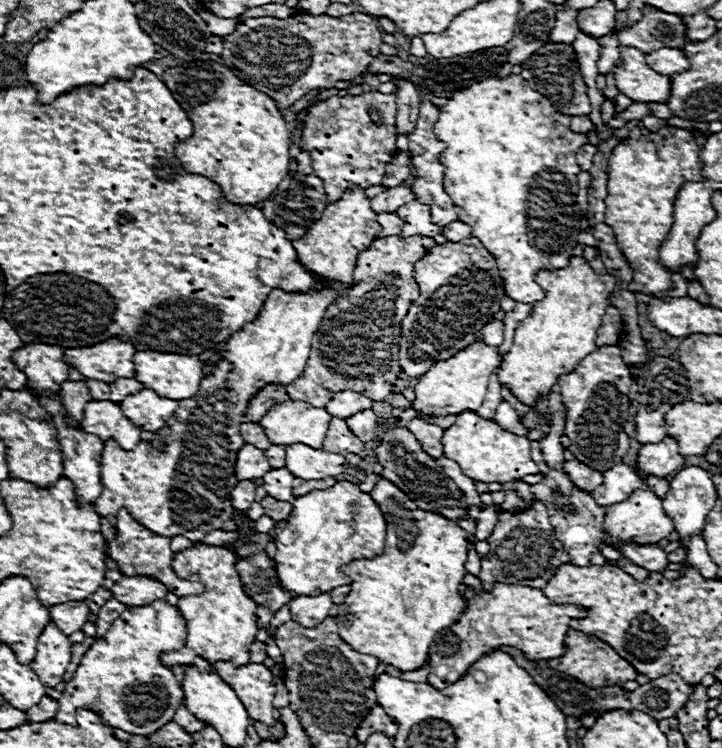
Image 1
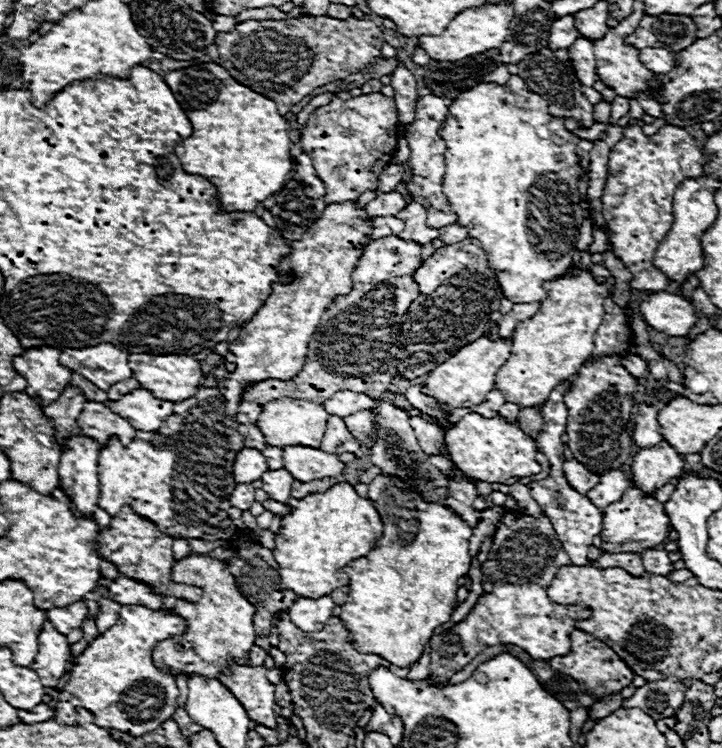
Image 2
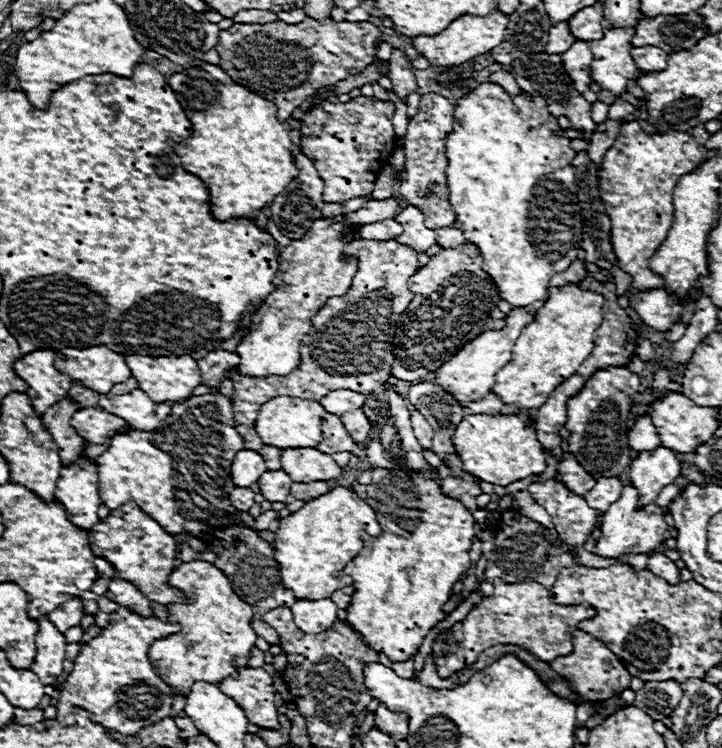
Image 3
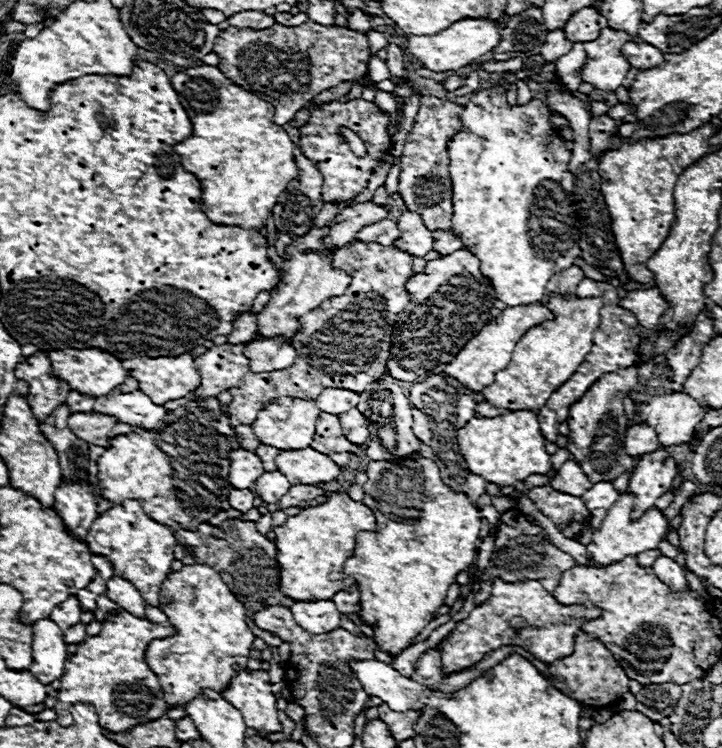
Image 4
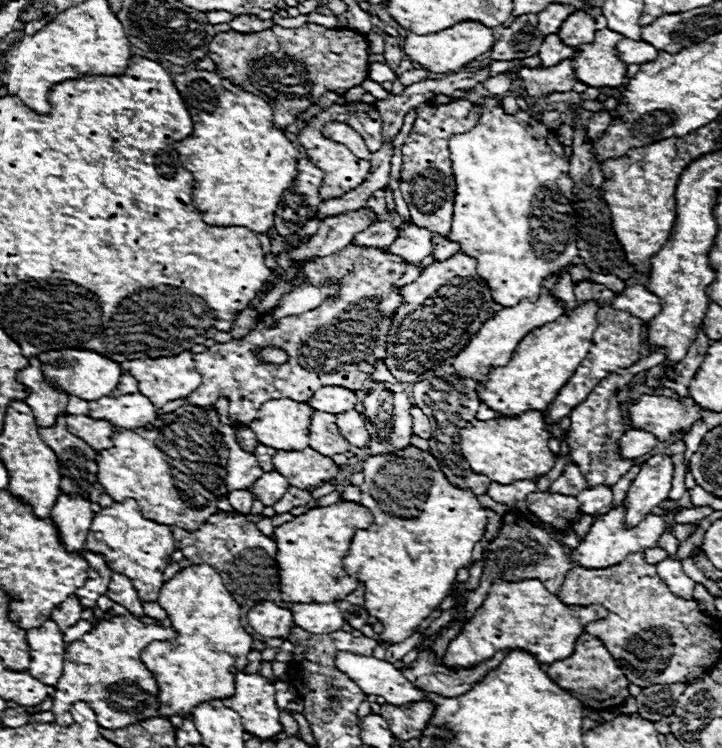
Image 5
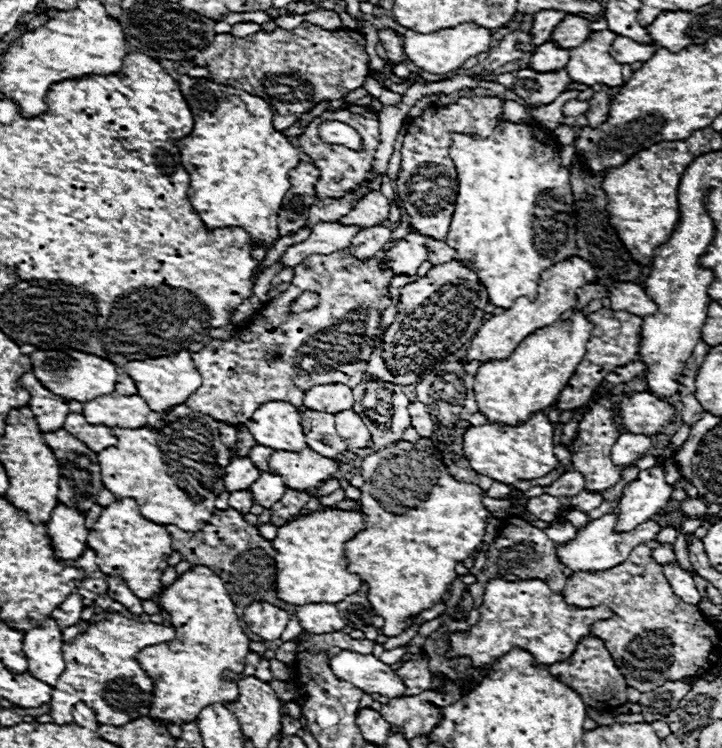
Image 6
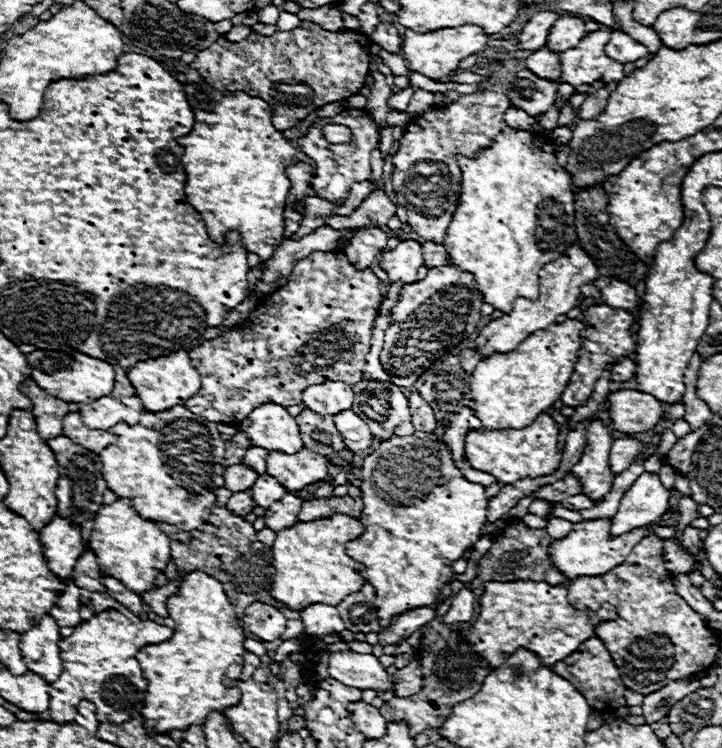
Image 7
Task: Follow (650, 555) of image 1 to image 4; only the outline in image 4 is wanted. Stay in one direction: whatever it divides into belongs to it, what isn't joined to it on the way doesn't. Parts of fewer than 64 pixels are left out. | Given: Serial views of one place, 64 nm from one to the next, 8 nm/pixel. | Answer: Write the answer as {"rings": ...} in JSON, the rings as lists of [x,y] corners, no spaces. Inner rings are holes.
{"rings":[[[660,556],[660,560],[656,560],[656,564],[652,564],[652,568],[654,568],[656,576],[660,580],[664,580],[664,584],[668,584],[674,592],[686,592],[690,588],[684,568],[678,562],[674,562],[672,558]]]}

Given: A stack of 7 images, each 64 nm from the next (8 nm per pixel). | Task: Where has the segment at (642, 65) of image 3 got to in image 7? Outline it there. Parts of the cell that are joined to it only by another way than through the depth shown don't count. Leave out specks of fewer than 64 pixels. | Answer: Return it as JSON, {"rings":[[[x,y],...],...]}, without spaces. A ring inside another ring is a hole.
{"rings":[[[614,30],[610,34],[610,40],[604,46],[604,52],[606,52],[606,56],[610,56],[612,60],[622,62],[622,64],[636,62],[638,58],[644,58],[650,54],[648,48],[644,48],[640,42],[630,38],[626,32],[618,32],[618,30]]]}

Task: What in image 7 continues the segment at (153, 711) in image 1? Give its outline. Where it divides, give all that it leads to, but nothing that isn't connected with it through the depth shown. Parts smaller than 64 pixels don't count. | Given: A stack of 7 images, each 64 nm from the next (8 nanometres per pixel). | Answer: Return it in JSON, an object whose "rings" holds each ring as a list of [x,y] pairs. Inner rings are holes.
{"rings":[[[114,609],[94,614],[92,618],[82,620],[74,628],[72,636],[60,640],[58,648],[64,662],[64,672],[52,686],[56,690],[76,692],[76,696],[82,700],[90,700],[96,706],[98,722],[122,724],[132,714],[142,712],[144,694],[148,688],[148,680],[142,676],[140,664],[134,656],[126,658],[126,654],[136,654],[146,644],[160,644],[170,640],[172,634],[174,630],[168,626],[156,624],[152,620],[132,622]]]}

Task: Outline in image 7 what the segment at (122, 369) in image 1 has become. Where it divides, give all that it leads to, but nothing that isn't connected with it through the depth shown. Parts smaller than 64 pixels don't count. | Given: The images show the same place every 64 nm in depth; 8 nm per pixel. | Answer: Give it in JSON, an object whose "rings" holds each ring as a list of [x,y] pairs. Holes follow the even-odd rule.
{"rings":[[[34,350],[26,354],[28,366],[32,370],[32,380],[44,388],[50,396],[56,396],[64,402],[74,402],[74,404],[92,404],[94,400],[108,396],[114,388],[114,368],[112,364],[86,356],[78,350],[72,354],[66,352],[56,352],[56,350]]]}

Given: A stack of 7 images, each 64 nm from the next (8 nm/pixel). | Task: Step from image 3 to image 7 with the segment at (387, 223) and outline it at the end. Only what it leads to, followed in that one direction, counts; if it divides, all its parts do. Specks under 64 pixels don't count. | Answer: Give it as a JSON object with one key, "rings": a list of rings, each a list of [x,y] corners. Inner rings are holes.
{"rings":[[[366,228],[366,230],[360,230],[350,240],[350,246],[344,248],[344,254],[348,256],[354,268],[364,270],[364,268],[370,268],[376,256],[386,250],[386,244],[388,244],[386,232],[382,232],[380,228]]]}

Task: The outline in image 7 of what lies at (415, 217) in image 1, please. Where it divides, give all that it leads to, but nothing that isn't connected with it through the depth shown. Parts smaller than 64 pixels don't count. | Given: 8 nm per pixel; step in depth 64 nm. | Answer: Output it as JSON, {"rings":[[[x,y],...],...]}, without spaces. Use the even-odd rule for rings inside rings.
{"rings":[[[404,240],[394,250],[388,250],[378,260],[378,266],[388,274],[390,282],[412,284],[416,282],[416,270],[424,264],[422,246],[416,240]]]}

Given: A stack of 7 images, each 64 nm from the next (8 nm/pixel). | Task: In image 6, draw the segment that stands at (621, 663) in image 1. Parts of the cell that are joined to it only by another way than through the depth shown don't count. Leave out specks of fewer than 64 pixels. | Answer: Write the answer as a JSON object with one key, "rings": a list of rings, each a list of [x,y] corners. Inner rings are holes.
{"rings":[[[586,636],[584,640],[580,640],[580,644],[576,646],[576,652],[560,662],[560,664],[552,664],[548,668],[558,680],[564,680],[564,684],[568,684],[570,688],[576,688],[576,692],[580,692],[582,700],[598,710],[610,710],[616,706],[626,704],[626,680],[620,674],[618,666],[614,664],[610,652],[606,650],[604,642],[596,636]]]}

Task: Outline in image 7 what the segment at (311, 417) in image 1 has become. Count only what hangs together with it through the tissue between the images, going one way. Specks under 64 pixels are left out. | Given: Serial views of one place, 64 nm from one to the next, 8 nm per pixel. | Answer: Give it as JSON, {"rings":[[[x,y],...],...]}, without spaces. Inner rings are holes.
{"rings":[[[262,404],[248,414],[248,420],[236,426],[250,438],[252,446],[294,454],[304,448],[300,430],[286,408],[278,404]]]}

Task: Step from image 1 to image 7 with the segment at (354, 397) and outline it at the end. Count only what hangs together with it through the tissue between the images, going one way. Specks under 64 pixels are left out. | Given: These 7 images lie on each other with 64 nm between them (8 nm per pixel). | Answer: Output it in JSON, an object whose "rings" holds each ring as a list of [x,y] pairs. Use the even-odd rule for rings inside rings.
{"rings":[[[326,380],[322,384],[314,384],[308,386],[308,394],[304,390],[304,404],[306,408],[312,408],[314,412],[320,414],[336,414],[342,410],[350,410],[352,402],[354,402],[354,392],[352,386],[348,386],[346,382],[340,380]]]}

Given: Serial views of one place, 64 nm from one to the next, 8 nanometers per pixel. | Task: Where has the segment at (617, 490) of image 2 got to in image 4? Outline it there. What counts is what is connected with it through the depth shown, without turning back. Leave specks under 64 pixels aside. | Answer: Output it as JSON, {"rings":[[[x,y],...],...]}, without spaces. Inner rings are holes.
{"rings":[[[600,482],[600,484],[592,486],[588,492],[584,492],[580,498],[584,500],[586,508],[592,512],[596,508],[610,508],[618,500],[618,492],[614,490],[612,484]]]}

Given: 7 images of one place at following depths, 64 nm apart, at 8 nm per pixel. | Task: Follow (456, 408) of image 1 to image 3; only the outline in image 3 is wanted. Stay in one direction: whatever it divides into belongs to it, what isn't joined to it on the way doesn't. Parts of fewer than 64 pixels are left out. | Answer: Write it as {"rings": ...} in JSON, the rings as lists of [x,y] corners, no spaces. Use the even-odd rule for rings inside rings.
{"rings":[[[512,308],[504,316],[504,320],[506,320],[506,328],[482,332],[480,336],[476,336],[476,340],[472,340],[472,344],[466,344],[452,360],[448,360],[448,364],[442,364],[436,370],[436,382],[444,386],[452,396],[456,396],[456,400],[460,400],[462,404],[476,402],[490,392],[494,384],[494,374],[510,362],[510,354],[516,338],[520,336],[522,328],[526,328],[530,322],[536,320],[536,312],[522,312],[522,308]]]}

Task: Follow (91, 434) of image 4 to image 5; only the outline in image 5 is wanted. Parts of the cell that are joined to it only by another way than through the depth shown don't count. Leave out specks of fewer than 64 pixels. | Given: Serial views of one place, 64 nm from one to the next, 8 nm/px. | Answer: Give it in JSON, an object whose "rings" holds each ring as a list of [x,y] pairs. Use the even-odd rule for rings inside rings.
{"rings":[[[68,414],[66,416],[66,428],[68,428],[68,432],[72,432],[74,436],[80,436],[88,446],[92,446],[98,452],[114,446],[112,444],[114,426],[106,420],[92,420],[88,416]]]}

